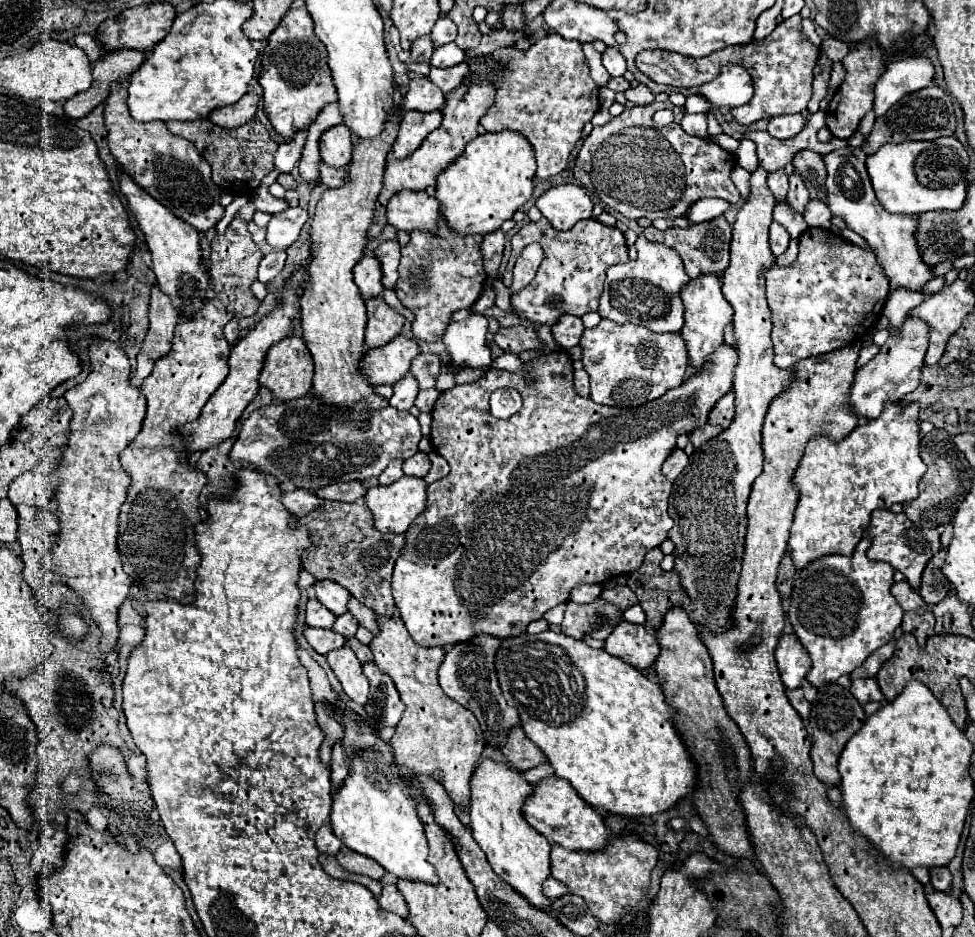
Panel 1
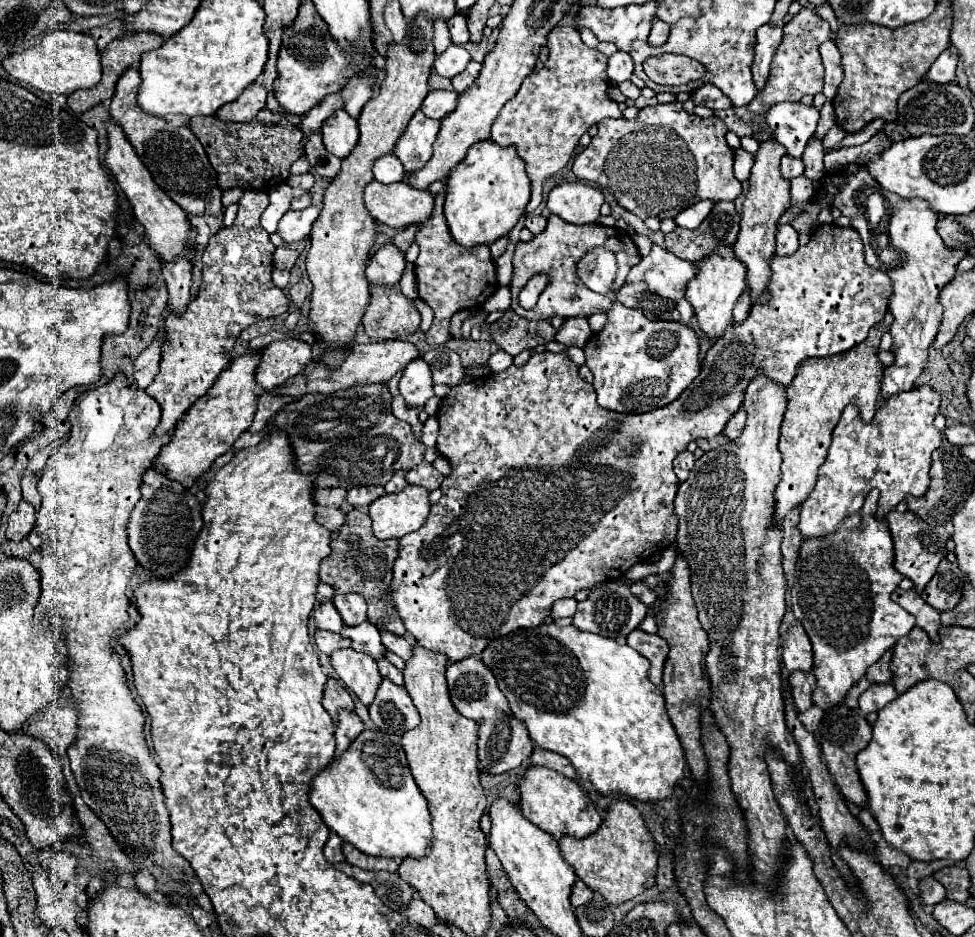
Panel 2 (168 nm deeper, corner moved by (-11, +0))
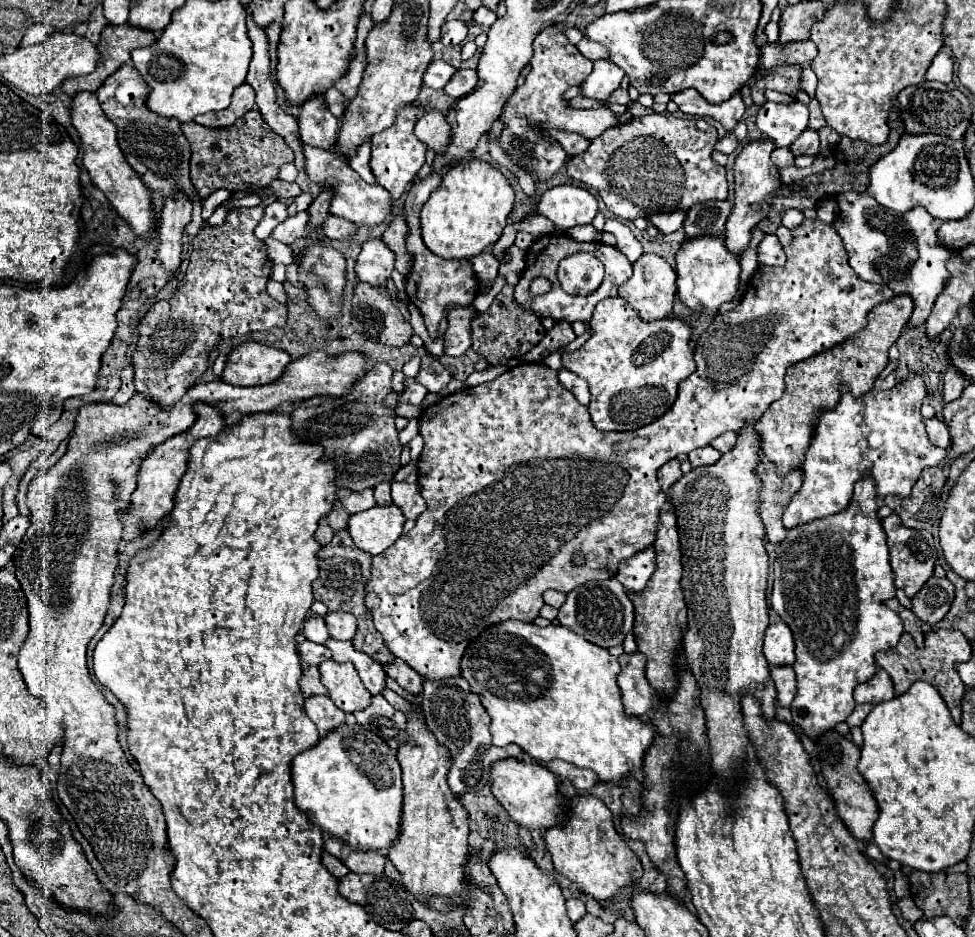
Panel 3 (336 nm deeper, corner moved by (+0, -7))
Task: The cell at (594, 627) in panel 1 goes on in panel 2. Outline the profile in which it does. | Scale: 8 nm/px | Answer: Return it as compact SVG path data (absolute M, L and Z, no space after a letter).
M619 579L619 581L609 581L601 589L595 589L589 595L589 599L581 601L577 605L577 613L573 617L573 625L579 631L589 631L589 633L595 633L595 635L601 635L601 637L609 637L609 639L615 639L619 635L627 637L633 629L637 629L641 625L641 621L645 619L647 611L649 609L645 605L641 605L641 601L637 601L637 597L633 597L629 593L629 587L623 583L623 579Z

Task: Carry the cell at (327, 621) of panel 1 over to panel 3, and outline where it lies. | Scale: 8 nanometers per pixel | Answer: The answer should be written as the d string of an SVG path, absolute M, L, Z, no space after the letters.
M310 616L310 618L304 622L302 634L306 636L306 640L316 642L316 644L324 644L324 642L330 638L328 628L326 628L326 622L324 622L322 616Z

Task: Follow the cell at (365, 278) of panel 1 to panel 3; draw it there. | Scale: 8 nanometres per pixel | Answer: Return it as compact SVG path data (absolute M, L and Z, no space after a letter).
M378 238L366 240L356 258L356 276L362 282L384 286L394 270L394 252Z

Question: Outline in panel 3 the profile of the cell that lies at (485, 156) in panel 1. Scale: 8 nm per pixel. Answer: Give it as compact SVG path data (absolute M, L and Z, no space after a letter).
M462 160L462 164L454 164L448 168L448 172L442 178L442 184L430 194L428 202L422 208L420 214L420 226L422 226L422 240L430 252L436 256L442 256L446 260L470 260L490 248L498 242L502 236L504 226L508 224L508 214L514 204L514 190L506 176L502 176L496 168L492 168L488 162L482 160Z

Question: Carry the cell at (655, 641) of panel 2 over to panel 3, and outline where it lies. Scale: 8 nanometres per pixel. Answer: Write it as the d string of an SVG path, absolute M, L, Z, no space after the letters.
M642 652L634 654L622 654L618 658L620 662L620 674L618 674L618 686L622 692L624 712L626 716L646 716L654 706L654 694L656 690L646 680L646 658Z

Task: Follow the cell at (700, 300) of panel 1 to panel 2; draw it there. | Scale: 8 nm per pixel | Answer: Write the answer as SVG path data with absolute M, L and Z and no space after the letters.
M719 247L717 253L713 253L711 257L699 263L699 271L695 279L687 283L687 299L695 309L695 317L699 321L701 331L709 339L721 337L725 329L733 325L733 307L745 289L747 289L745 267L737 261L731 247Z

